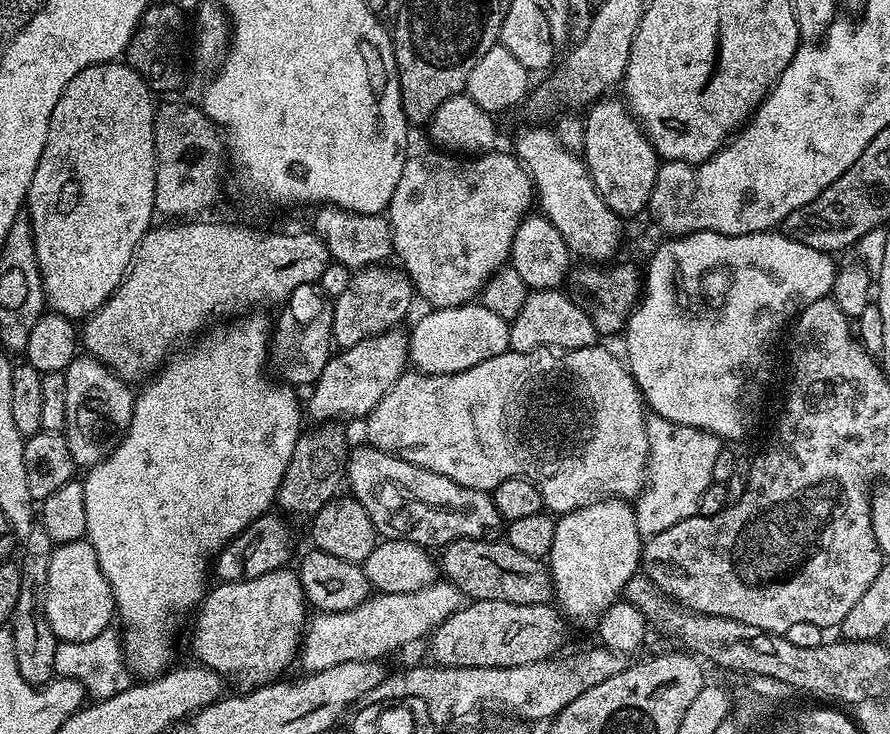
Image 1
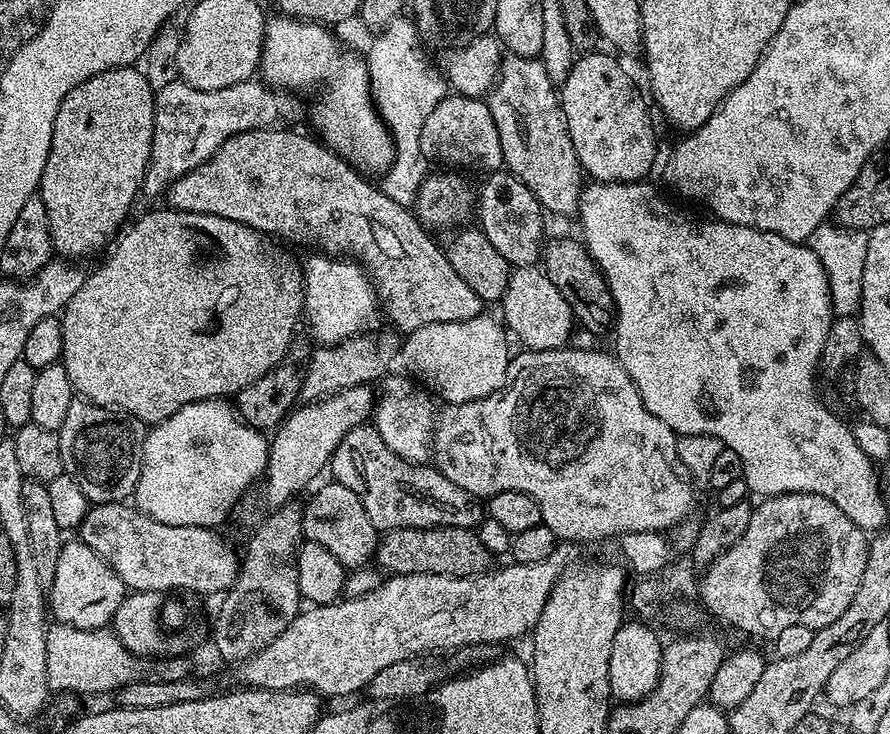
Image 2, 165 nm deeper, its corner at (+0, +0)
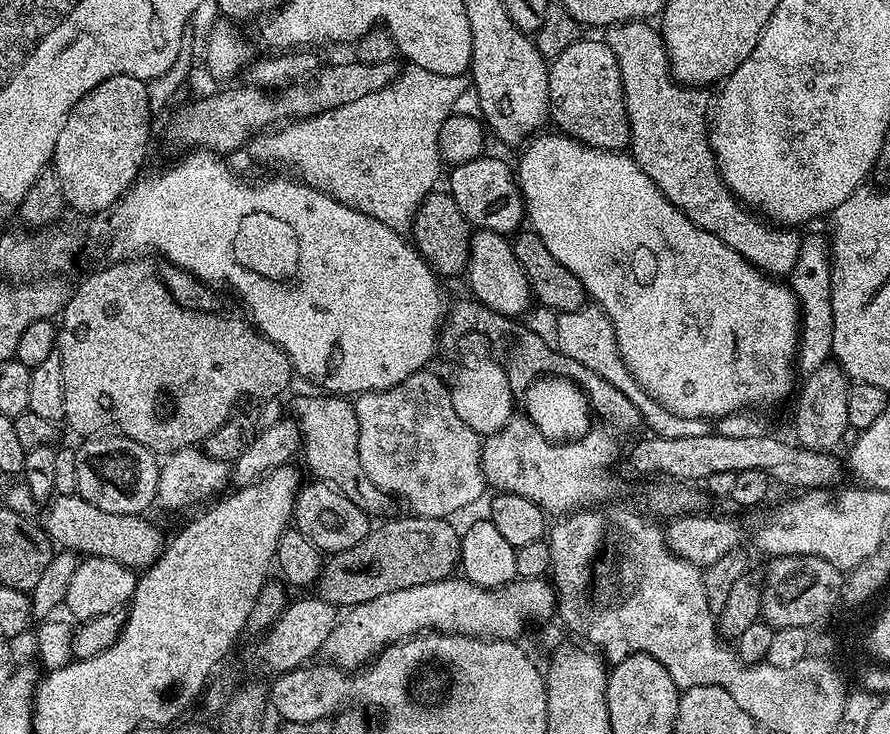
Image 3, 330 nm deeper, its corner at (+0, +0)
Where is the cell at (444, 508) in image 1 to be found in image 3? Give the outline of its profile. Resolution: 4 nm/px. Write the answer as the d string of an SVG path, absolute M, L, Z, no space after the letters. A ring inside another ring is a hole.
M335 394L316 395L320 396L300 396L292 404L291 415L300 426L303 467L308 467L317 481L331 484L346 494L358 510L369 514L382 511L390 500L378 486L374 486L374 482L370 482L370 478L366 478L366 470L362 470L358 458L358 418L353 401Z

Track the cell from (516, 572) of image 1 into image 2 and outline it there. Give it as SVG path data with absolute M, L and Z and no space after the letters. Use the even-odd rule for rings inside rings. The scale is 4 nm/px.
M395 528L379 537L375 563L393 576L438 574L439 576L478 576L489 571L493 553L482 546L479 535L470 528Z

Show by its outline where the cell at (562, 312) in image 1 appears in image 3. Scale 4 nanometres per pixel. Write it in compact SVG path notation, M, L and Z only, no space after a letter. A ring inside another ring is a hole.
M476 230L471 233L468 246L466 277L472 287L471 295L490 310L509 318L520 318L531 304L534 304L532 287L528 285L518 258L514 258L511 243L499 232Z

